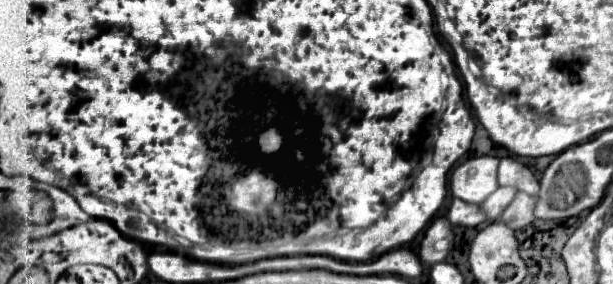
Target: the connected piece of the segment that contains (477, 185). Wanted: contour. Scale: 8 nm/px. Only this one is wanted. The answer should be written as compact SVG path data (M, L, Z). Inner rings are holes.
M491 156L469 158L451 174L451 194L471 204L481 204L493 190L497 190L499 160Z

